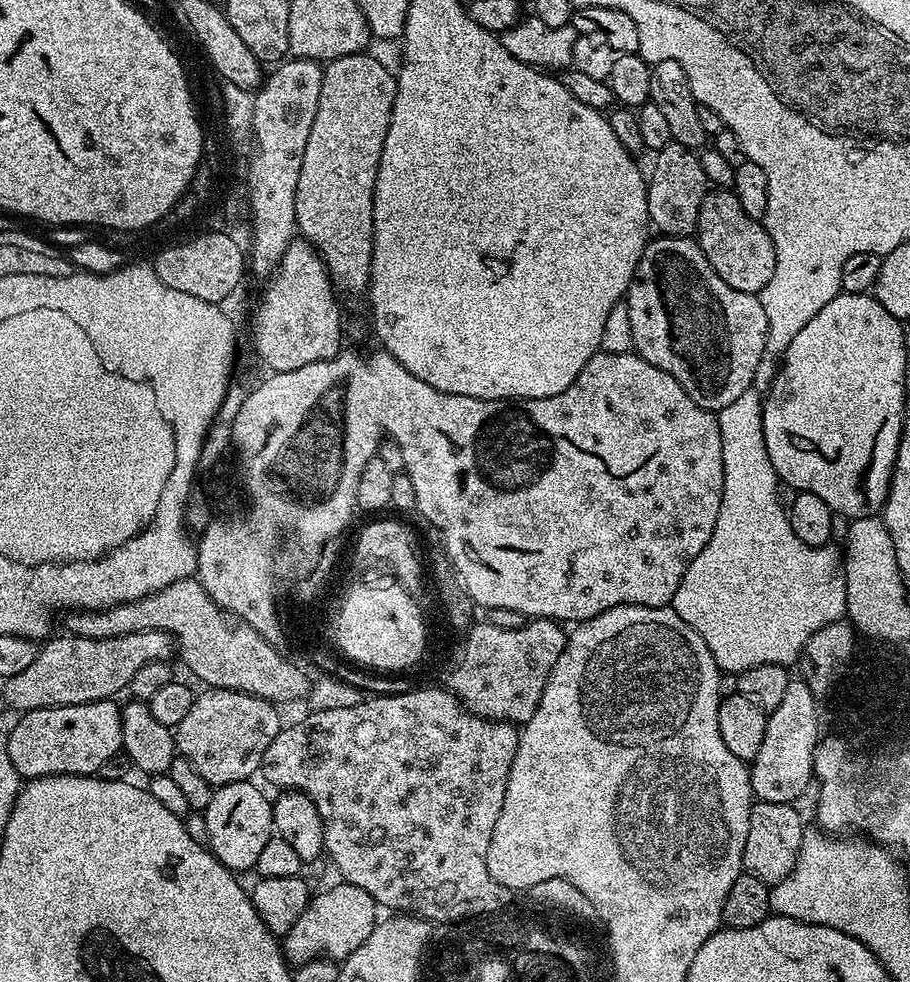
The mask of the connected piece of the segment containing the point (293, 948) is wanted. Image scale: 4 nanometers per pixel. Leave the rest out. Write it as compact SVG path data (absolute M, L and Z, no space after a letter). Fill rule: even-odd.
M336 882L333 888L320 892L308 901L308 909L298 914L298 920L294 926L282 937L282 951L293 965L299 966L310 962L327 958L337 962L343 962L376 928L378 923L378 905L366 890L353 884Z

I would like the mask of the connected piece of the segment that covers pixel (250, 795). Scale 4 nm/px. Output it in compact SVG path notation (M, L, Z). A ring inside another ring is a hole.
M239 780L233 784L219 785L210 798L210 806L202 809L204 816L204 832L208 835L207 847L232 872L243 874L244 871L255 869L258 854L265 848L268 839L274 835L272 827L272 800L264 797L248 780Z

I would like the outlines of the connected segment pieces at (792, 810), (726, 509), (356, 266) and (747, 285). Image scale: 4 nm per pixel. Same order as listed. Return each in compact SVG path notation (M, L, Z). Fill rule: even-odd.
M765 800L753 803L750 834L746 834L744 872L769 886L782 882L788 877L790 870L794 870L805 831L806 825L796 806Z
M749 390L740 395L735 402L730 402L730 406L726 406L721 412L716 413L718 430L722 434L722 466L724 467L722 506L718 510L718 522L714 522L714 534L710 534L710 542L706 542L702 554L698 554L698 558L694 558L694 562L690 562L686 574L682 574L682 582L678 582L678 590L670 605L678 614L678 618L682 618L682 622L686 622L686 626L690 626L690 630L694 630L694 634L698 634L698 638L702 638L702 642L706 642L714 662L724 674L739 674L754 666L766 666L767 664L792 666L796 659L799 661L803 657L804 647L811 642L812 637L819 634L826 626L843 621L847 610L843 551L839 547L832 548L833 546L823 548L806 546L806 542L802 542L802 538L798 538L798 534L794 534L787 512L782 510L782 506L778 506L778 486L781 481L770 462L770 454L766 454L764 401L765 397L761 393Z
M367 51L355 52L349 56L343 56L337 60L329 60L323 65L324 73L322 74L322 94L318 94L318 114L314 114L314 126L310 126L310 138L306 138L306 154L302 154L302 170L298 174L298 190L296 191L296 197L294 198L294 210L296 211L296 226L299 235L303 239L307 240L312 245L312 249L318 253L318 255L324 259L324 264L328 267L328 275L332 277L332 286L336 289L337 293L344 294L349 292L350 295L356 296L359 294L367 293L368 279L370 278L370 270L372 269L372 251L374 250L374 182L378 178L378 162L382 158L382 146L386 142L386 130L390 126L390 114L392 113L392 107L394 106L394 98L396 97L396 76L383 64L380 60L375 60L374 57L368 56Z
M712 190L704 197L694 239L706 262L710 262L714 274L718 274L718 278L722 278L722 282L734 290L758 294L770 282L770 278L774 278L774 242L763 223L750 218L750 214L742 210L735 192L731 190Z

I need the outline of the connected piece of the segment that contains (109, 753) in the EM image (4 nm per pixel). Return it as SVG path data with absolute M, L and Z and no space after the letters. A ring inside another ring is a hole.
M115 699L99 700L98 702L90 702L89 704L75 704L74 706L54 706L53 708L39 708L38 710L30 710L23 713L19 717L20 720L12 729L6 733L8 742L8 753L10 754L10 762L14 762L14 770L25 781L37 780L43 776L95 776L99 773L101 766L105 762L110 762L110 758L114 758L123 749L122 742L122 718L120 717L121 705Z

